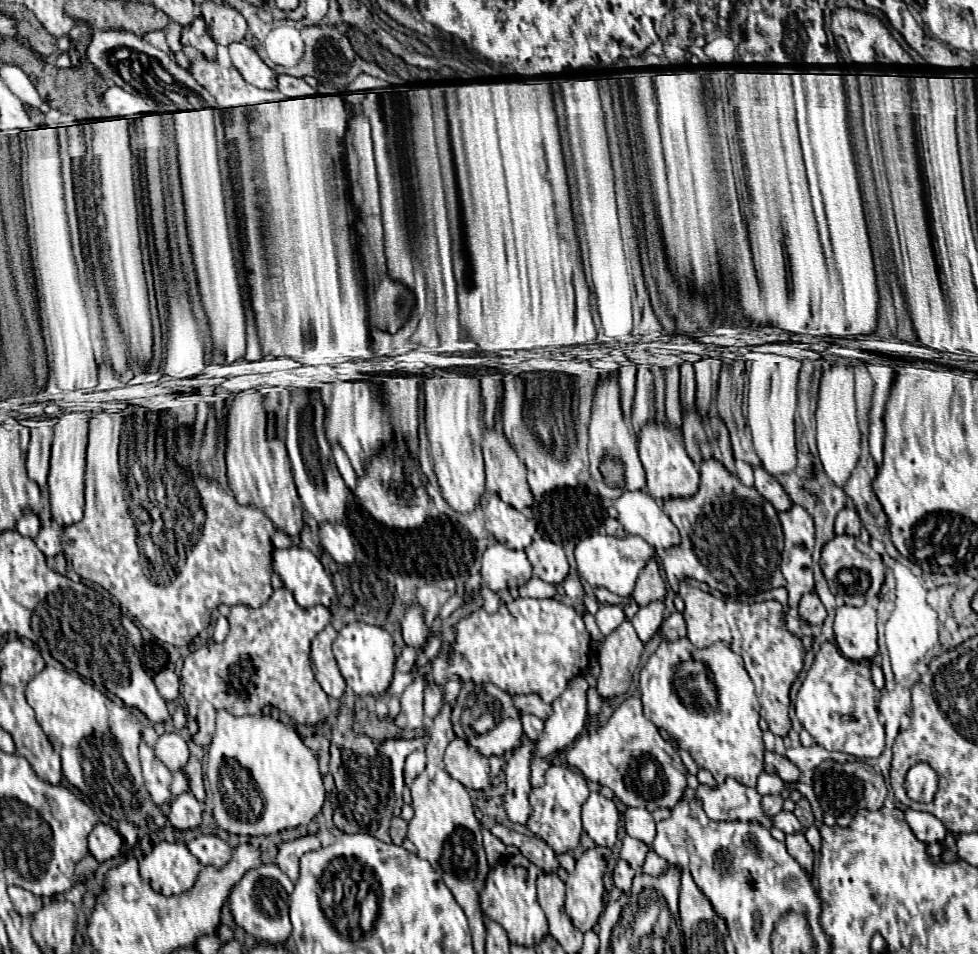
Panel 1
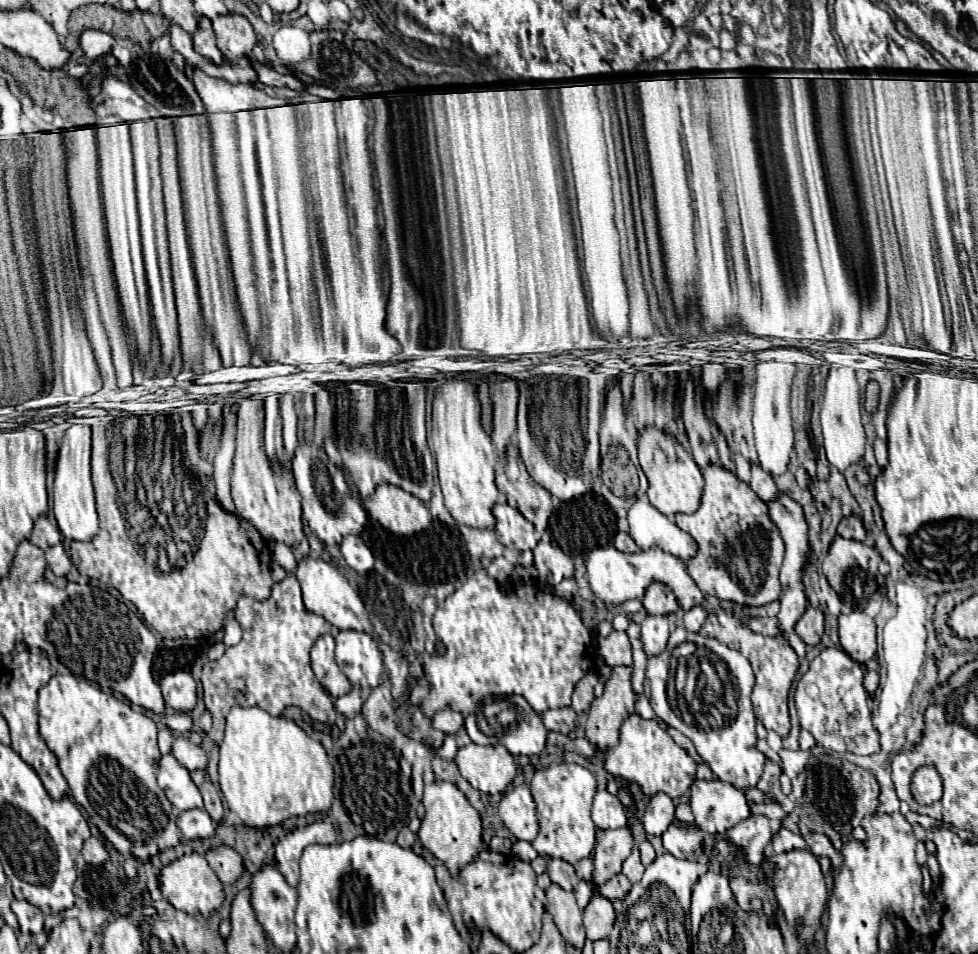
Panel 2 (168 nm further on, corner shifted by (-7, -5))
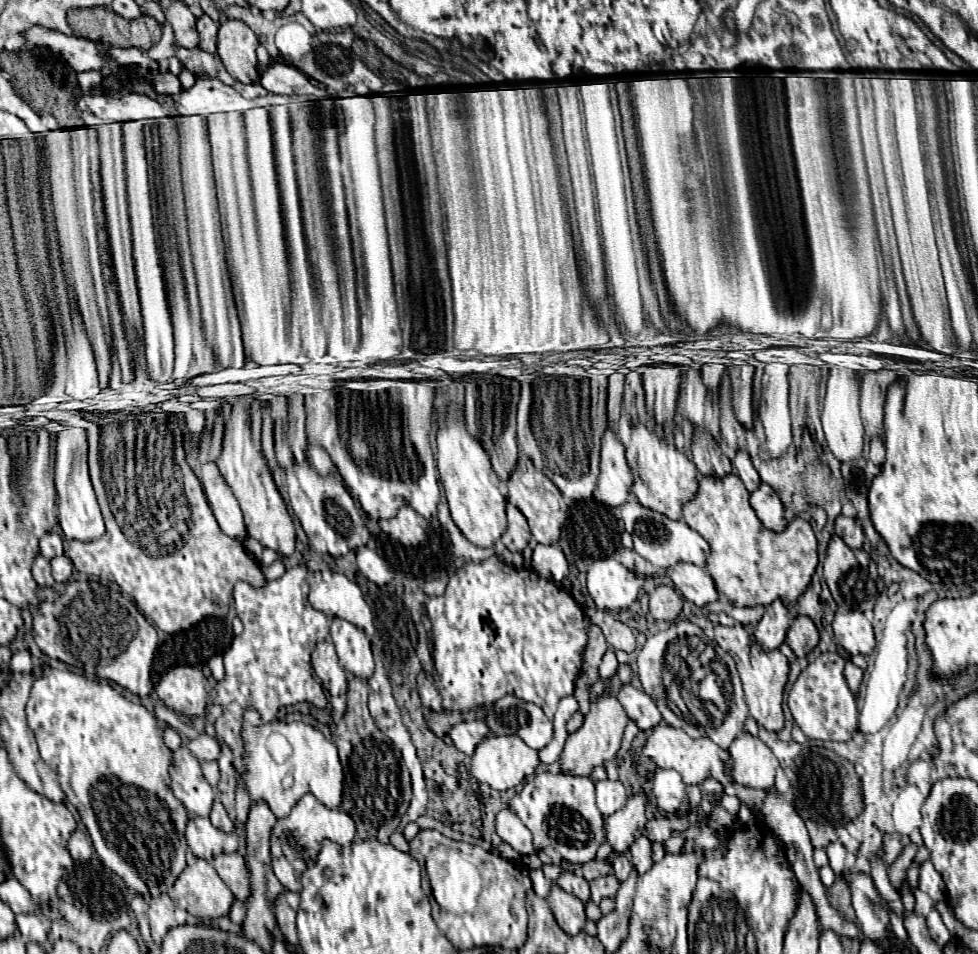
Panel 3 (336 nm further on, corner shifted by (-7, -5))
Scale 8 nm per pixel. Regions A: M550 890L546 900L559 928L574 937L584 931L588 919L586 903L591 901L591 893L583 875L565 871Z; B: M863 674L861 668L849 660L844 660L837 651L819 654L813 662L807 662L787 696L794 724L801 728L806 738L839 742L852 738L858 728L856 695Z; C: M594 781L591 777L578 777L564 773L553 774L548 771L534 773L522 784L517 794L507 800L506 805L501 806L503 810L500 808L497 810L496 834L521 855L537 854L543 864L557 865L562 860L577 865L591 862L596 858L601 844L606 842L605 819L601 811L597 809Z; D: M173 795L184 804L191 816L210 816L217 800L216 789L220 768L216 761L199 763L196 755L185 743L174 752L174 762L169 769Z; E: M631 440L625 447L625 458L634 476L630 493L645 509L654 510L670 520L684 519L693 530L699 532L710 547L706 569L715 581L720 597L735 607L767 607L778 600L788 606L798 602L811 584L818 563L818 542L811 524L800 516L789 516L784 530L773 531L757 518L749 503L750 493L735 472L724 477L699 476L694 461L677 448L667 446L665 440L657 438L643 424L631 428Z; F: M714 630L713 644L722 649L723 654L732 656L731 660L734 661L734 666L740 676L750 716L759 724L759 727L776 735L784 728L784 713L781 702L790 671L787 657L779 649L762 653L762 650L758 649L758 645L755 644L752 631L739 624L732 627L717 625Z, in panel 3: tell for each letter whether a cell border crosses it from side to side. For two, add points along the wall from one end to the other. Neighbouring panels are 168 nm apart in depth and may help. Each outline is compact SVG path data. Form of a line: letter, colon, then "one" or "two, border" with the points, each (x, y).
A: two, border (555, 883), (566, 891), (573, 893), (585, 903)
B: two, border (846, 660), (842, 669), (842, 675), (846, 685), (855, 695)
C: two, border (504, 805), (528, 829), (534, 852)
D: two, border (200, 763), (203, 777), (214, 788)
E: two, border (699, 476), (697, 478), (696, 491), (681, 508), (682, 518)
F: one

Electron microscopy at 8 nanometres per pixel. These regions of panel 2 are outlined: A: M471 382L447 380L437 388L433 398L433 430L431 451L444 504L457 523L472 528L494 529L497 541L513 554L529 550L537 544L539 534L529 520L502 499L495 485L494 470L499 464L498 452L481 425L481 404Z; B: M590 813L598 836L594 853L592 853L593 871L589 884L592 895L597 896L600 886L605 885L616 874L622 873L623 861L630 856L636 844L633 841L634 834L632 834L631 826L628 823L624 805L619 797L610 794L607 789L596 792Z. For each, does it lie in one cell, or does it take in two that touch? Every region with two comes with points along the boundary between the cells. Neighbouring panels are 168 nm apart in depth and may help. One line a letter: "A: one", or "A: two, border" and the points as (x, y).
A: two, border (501, 499), (491, 508), (495, 522), (494, 528)
B: two, border (628, 824), (620, 828), (605, 829), (598, 832)

